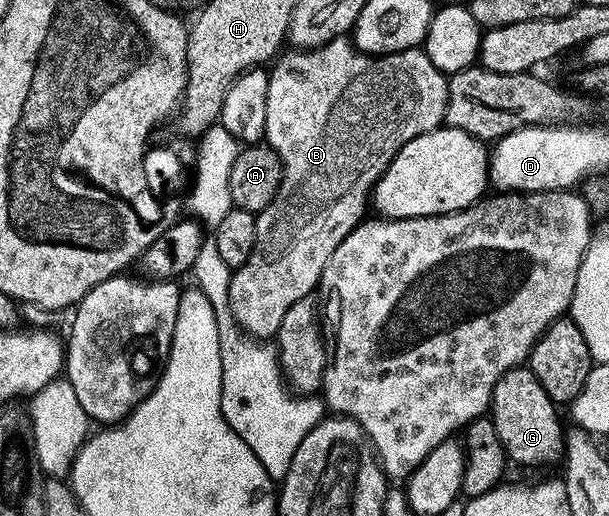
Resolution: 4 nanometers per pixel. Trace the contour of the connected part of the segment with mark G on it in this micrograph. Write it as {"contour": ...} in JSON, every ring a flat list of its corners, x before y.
{"contour":[[522,366,507,370,499,378,499,382,495,382,488,415,493,421,499,442,505,448,506,457,512,463,514,460,517,464,553,464,556,460,558,463,563,456,563,425,561,426,557,412,559,412,558,405,549,399,547,390,543,390,543,386,539,386,539,378,535,378,535,374,530,368]]}

